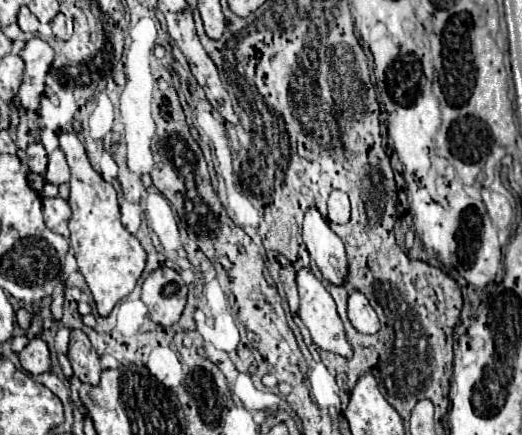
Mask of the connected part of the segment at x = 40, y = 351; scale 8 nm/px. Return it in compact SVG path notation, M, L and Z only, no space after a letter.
M30 341L20 353L20 365L30 375L42 375L50 369L50 351L46 341Z

